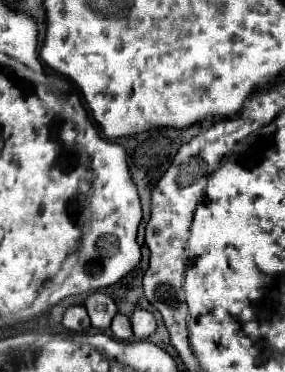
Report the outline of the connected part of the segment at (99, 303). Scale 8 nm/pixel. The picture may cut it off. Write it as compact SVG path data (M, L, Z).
M92 293L84 307L86 307L86 311L88 311L90 319L92 319L92 327L102 329L102 331L110 327L114 315L118 313L116 303L104 293Z

